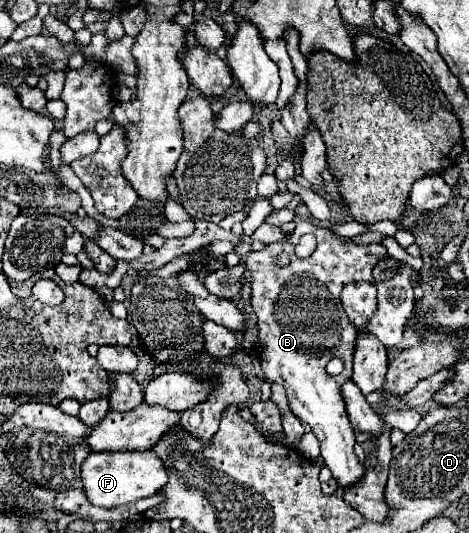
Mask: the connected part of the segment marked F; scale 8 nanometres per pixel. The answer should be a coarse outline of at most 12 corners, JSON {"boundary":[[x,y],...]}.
{"boundary":[[152,450],[88,454],[90,504],[112,508],[166,484]]}

